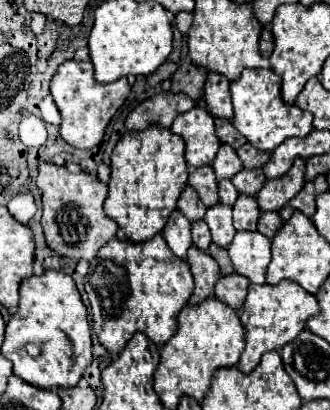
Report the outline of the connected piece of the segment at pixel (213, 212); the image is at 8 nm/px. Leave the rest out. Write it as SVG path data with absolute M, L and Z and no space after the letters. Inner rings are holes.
M216 204L216 206L208 208L204 222L210 228L212 242L222 248L228 248L228 244L232 242L232 238L236 234L236 230L232 226L232 208L224 206L224 204Z

